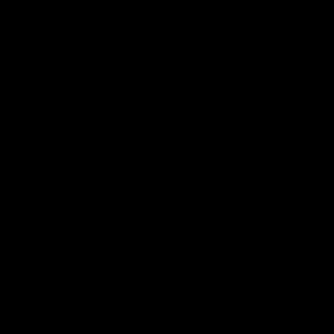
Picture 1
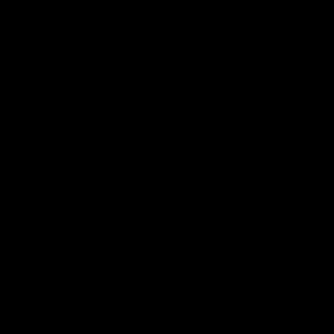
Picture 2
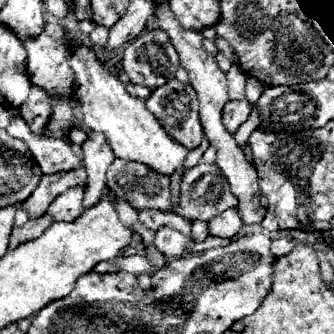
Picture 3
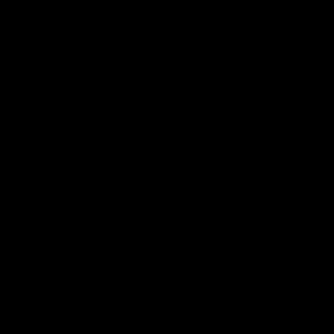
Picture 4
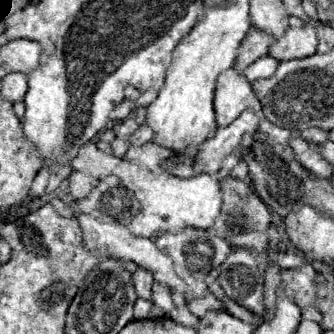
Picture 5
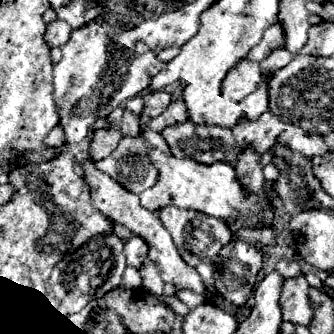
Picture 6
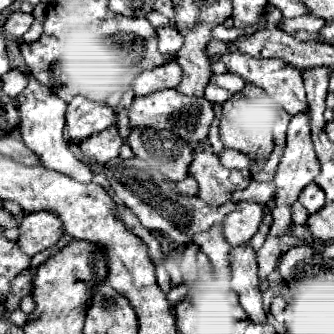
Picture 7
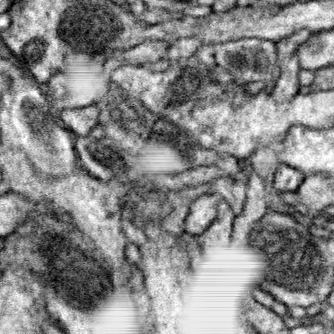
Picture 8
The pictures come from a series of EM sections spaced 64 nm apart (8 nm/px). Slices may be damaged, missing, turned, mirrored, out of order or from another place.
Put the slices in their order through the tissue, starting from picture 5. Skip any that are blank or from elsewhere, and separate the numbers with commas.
5, 6, 3, 8, 7

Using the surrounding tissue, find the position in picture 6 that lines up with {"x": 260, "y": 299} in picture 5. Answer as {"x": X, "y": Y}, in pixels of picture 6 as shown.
{"x": 246, "y": 298}

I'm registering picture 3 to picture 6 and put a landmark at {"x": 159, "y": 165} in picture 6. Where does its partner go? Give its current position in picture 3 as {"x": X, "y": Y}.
{"x": 187, "y": 184}

